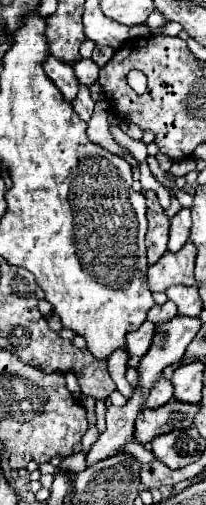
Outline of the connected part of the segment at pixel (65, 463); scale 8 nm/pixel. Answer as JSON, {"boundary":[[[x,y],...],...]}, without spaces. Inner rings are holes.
{"boundary":[[[81,451],[79,453],[74,453],[64,458],[61,461],[58,469],[69,471],[72,473],[80,473],[87,468],[86,456],[87,456],[87,451],[86,452]]]}

